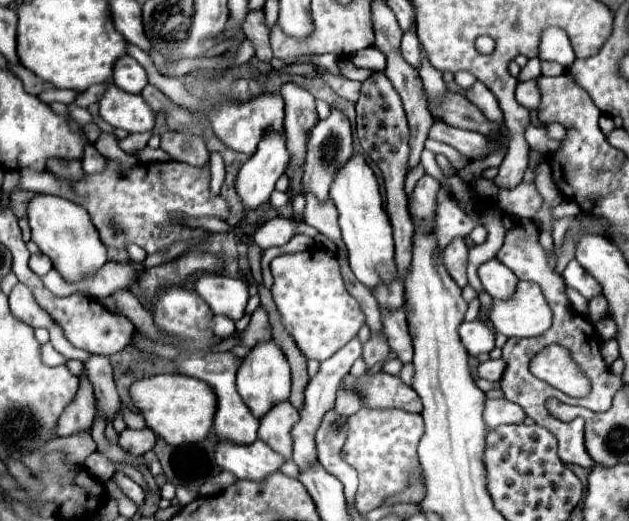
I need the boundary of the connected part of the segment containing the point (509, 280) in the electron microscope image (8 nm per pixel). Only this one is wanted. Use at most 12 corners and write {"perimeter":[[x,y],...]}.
{"perimeter":[[494,258],[478,276],[496,299],[512,295],[518,278]]}

